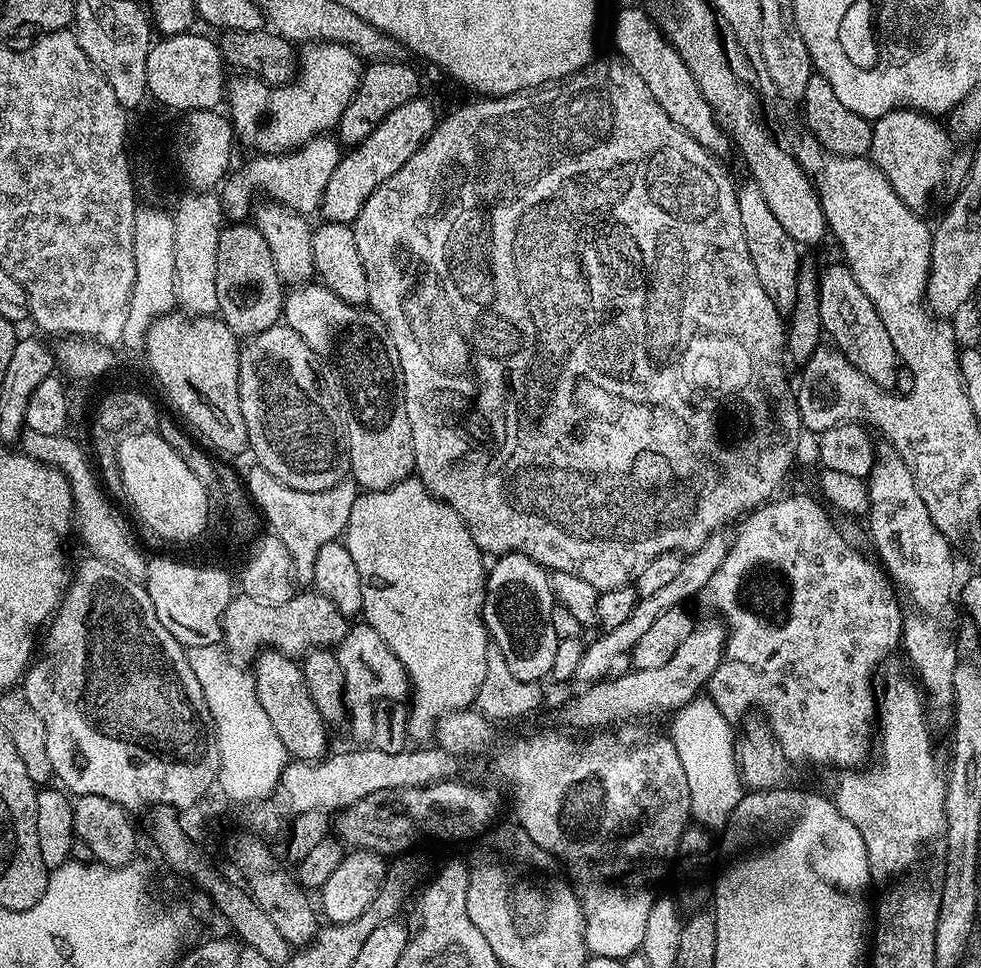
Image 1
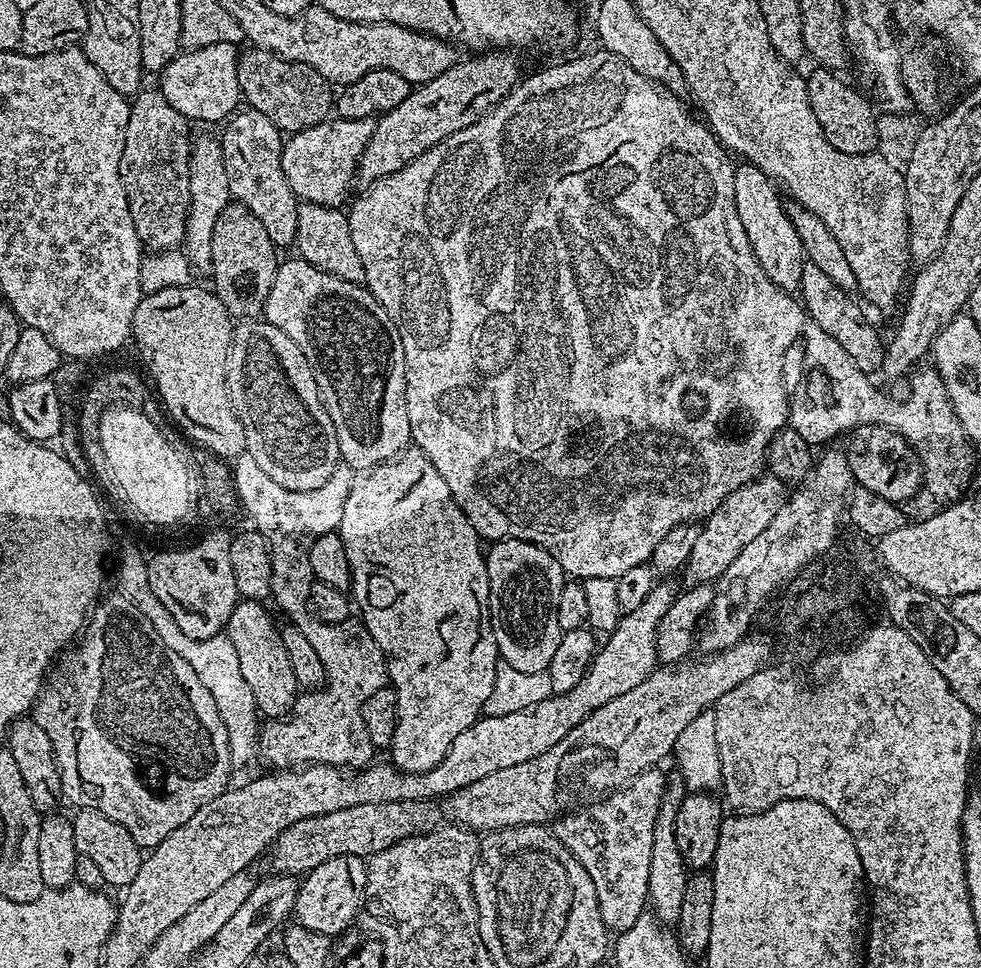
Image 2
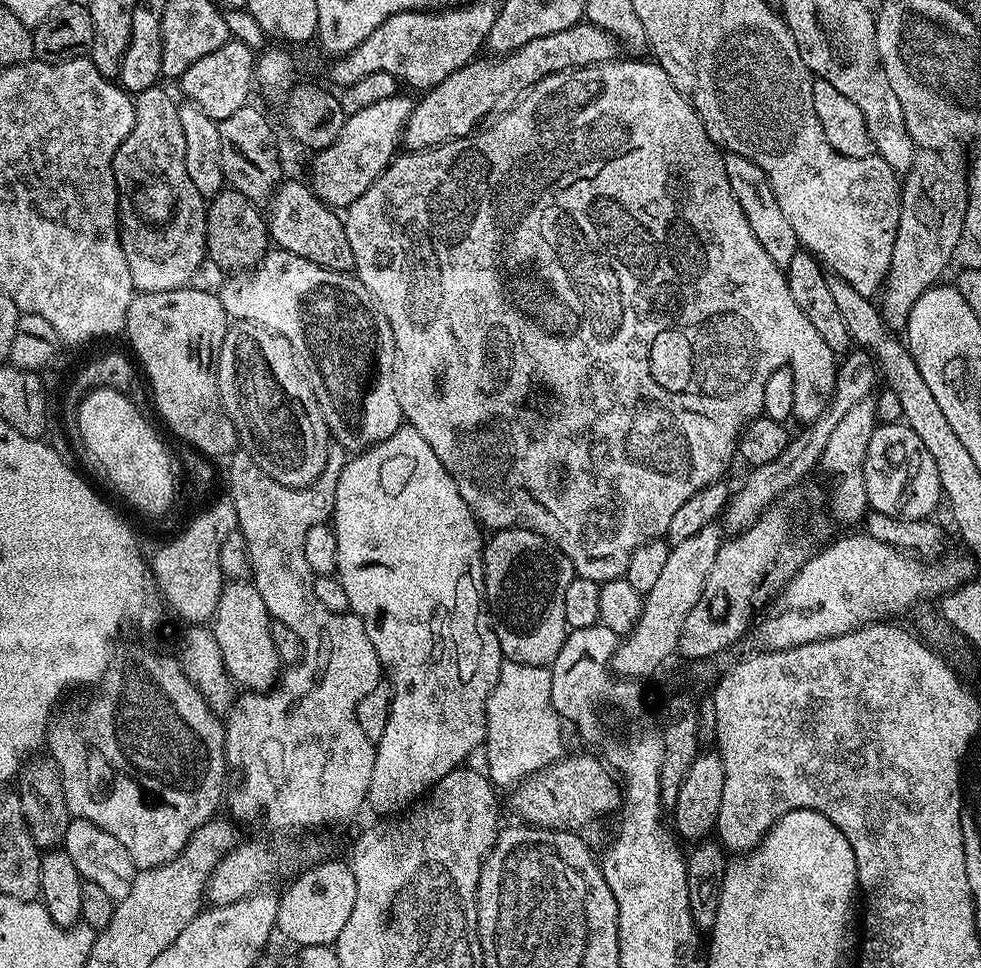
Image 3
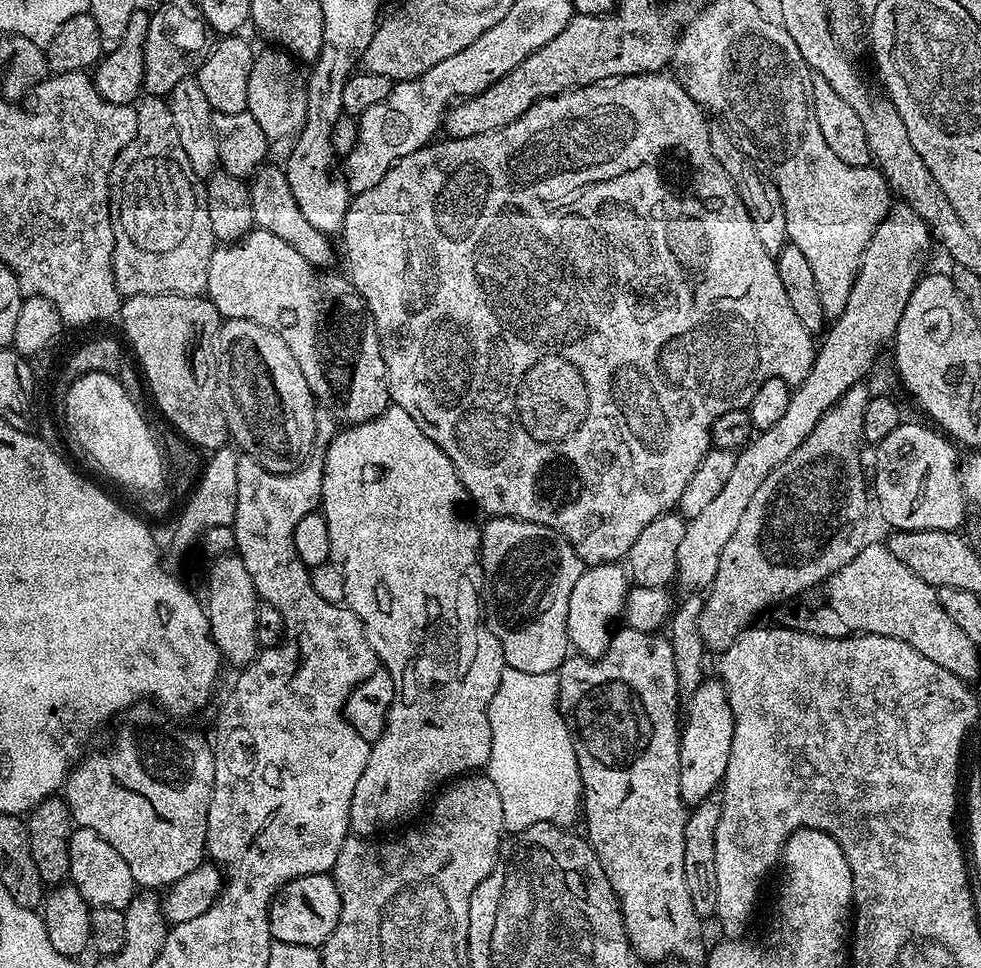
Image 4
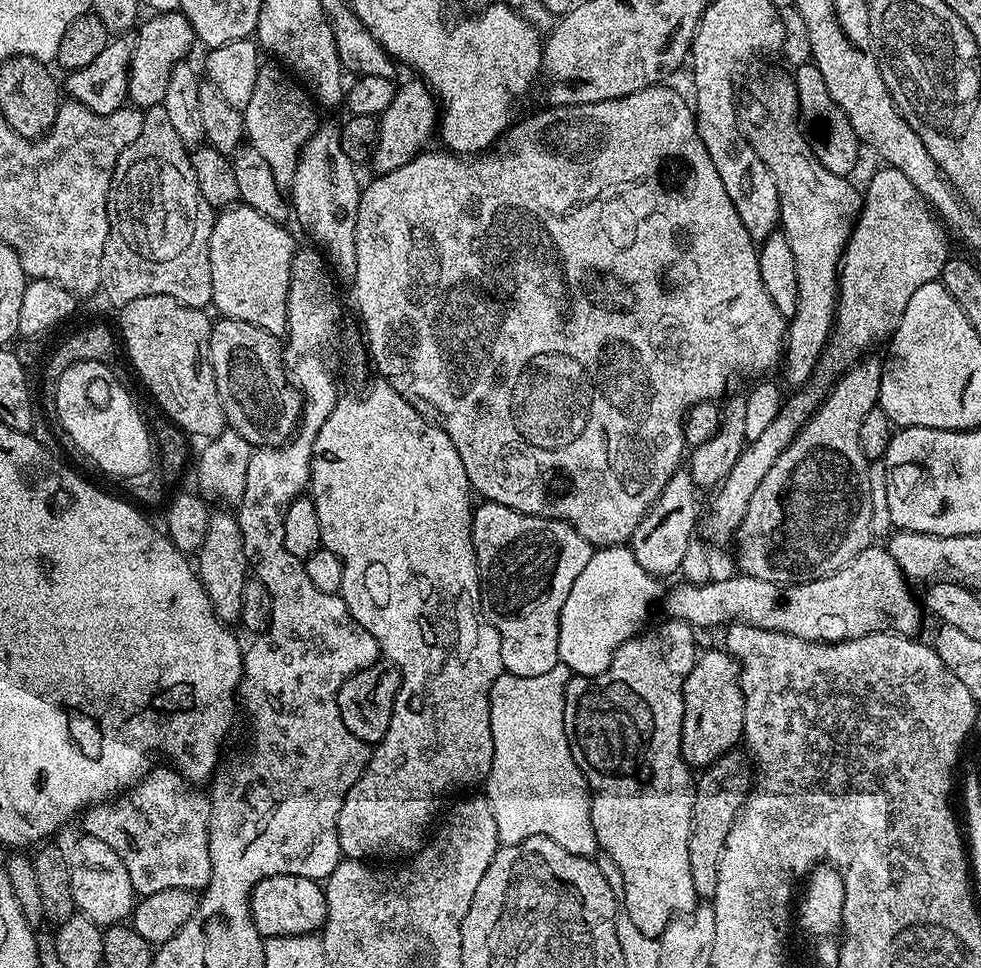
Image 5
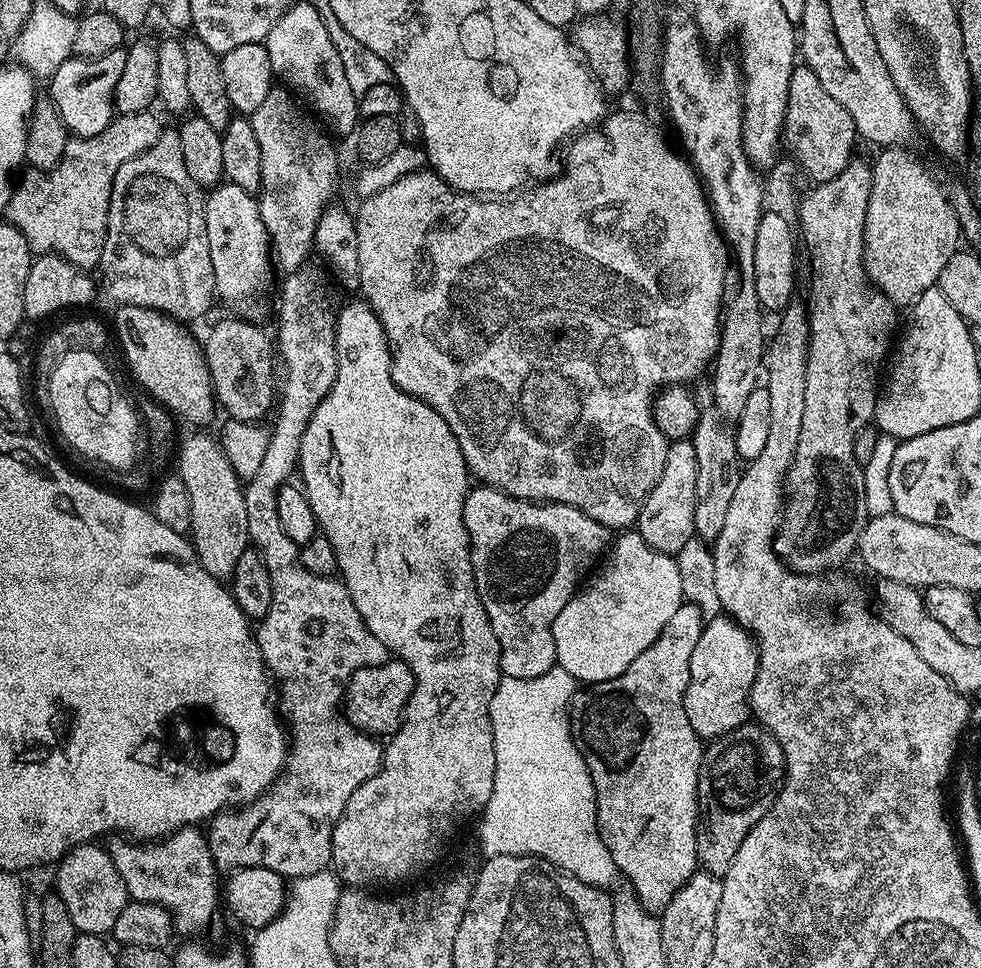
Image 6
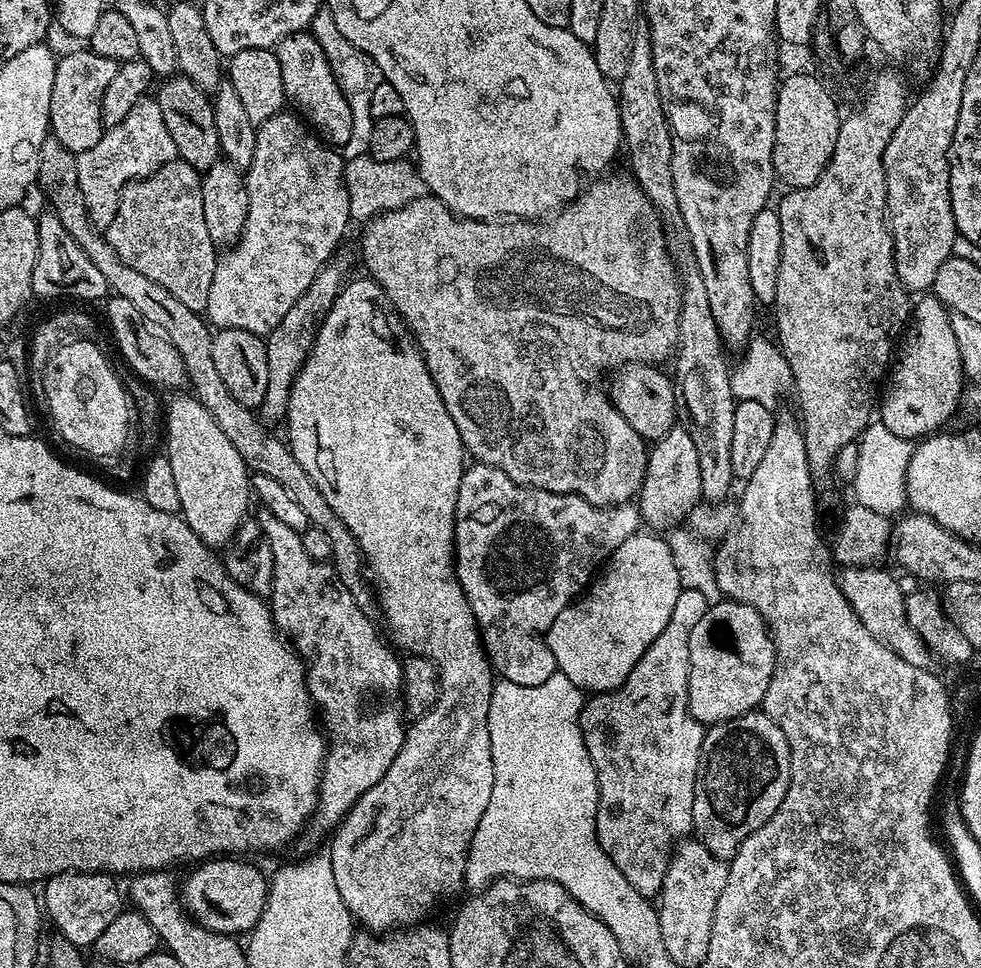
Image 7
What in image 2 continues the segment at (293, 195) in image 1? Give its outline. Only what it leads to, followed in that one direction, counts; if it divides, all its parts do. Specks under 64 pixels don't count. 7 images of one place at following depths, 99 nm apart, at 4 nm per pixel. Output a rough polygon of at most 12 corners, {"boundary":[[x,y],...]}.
{"boundary":[[329,118],[291,133],[290,190],[309,204],[349,199],[371,119]]}

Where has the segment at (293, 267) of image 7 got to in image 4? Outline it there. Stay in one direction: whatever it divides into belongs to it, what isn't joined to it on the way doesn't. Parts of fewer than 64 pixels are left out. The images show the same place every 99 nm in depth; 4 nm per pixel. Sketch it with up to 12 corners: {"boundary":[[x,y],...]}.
{"boundary":[[287,52],[252,57],[246,111],[276,142],[306,120],[305,77]]}

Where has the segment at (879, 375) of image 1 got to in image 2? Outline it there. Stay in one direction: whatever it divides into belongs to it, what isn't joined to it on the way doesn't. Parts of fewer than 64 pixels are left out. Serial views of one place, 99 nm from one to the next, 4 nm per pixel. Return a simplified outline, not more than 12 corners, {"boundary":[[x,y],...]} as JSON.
{"boundary":[[805,263],[798,296],[807,319],[868,374],[882,336],[853,297]]}

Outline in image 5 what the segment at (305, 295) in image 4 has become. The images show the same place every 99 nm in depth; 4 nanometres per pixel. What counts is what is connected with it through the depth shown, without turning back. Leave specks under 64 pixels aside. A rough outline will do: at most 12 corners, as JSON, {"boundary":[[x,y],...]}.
{"boundary":[[240,202],[213,219],[211,307],[277,338],[292,236]]}

